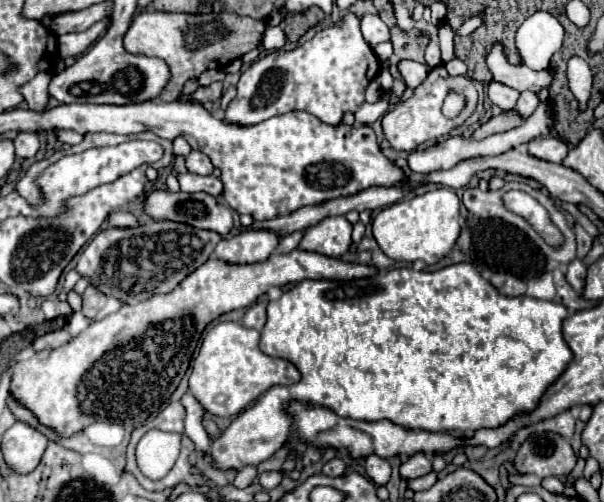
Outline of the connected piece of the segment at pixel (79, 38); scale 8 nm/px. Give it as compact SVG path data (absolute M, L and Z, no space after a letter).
M107 16L105 20L99 20L97 24L93 24L91 28L83 30L83 32L75 32L75 34L65 34L59 36L59 56L67 58L67 56L79 56L83 54L109 26L111 16Z

